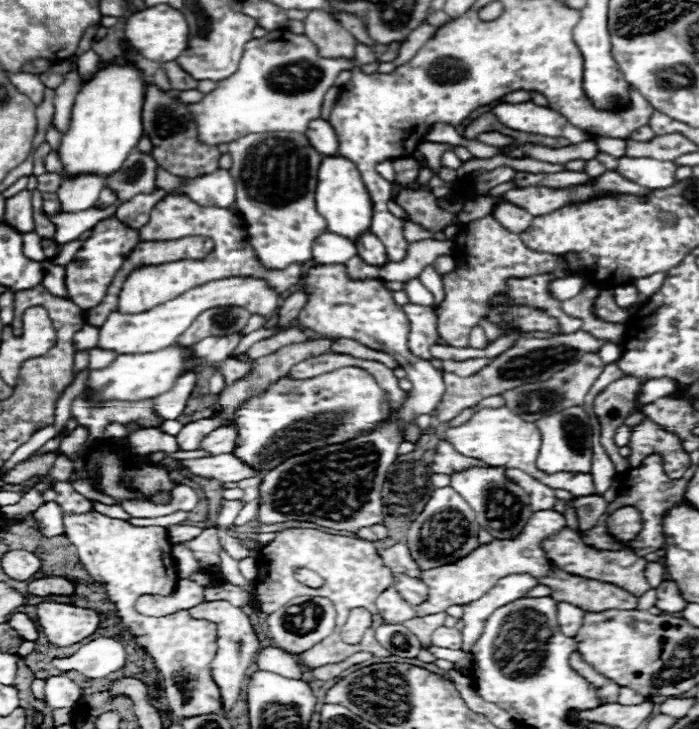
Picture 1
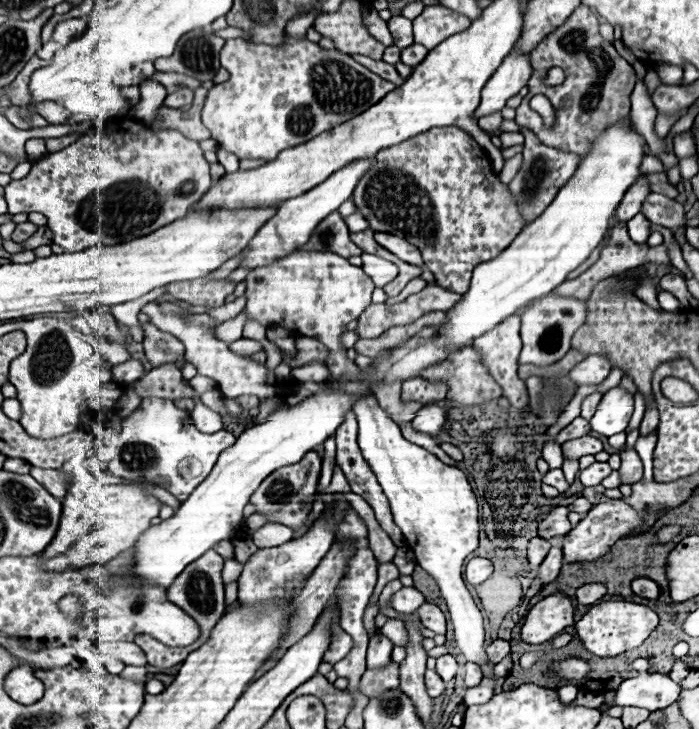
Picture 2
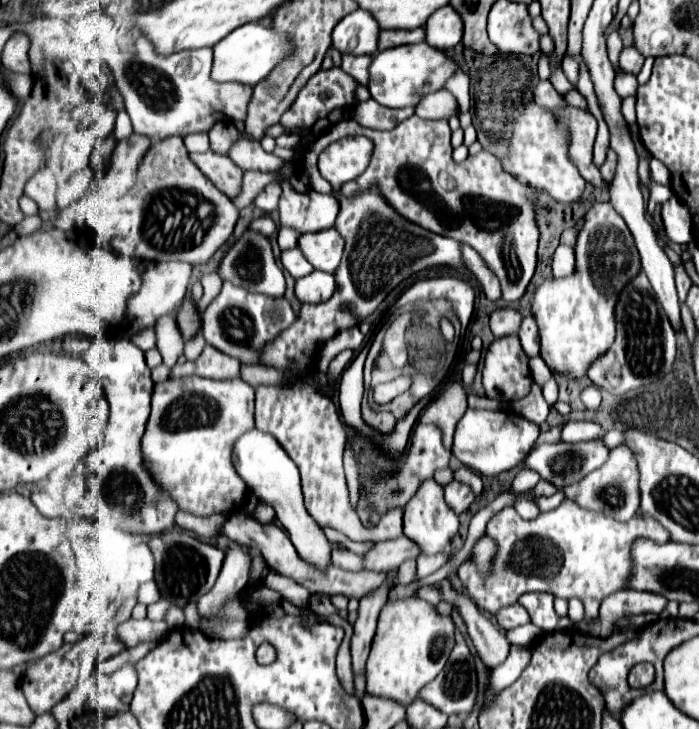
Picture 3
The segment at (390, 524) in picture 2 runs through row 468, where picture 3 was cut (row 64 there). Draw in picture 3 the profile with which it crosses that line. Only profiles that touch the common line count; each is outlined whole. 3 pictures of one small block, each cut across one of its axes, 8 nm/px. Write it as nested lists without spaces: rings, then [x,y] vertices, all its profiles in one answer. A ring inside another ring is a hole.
[[[352,54],[342,56],[342,70],[354,76],[362,86],[368,84],[370,64],[372,64],[372,56],[352,56]]]

